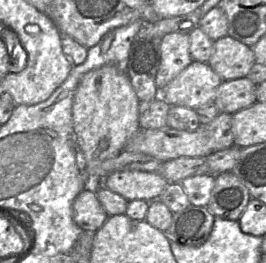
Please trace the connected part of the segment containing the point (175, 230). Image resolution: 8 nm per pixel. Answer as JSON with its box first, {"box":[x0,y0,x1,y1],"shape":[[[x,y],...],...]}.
{"box":[164,206,215,246],"shape":[[[193,206],[173,213],[172,222],[164,233],[170,241],[186,246],[201,246],[209,238],[215,216],[205,206]]]}

